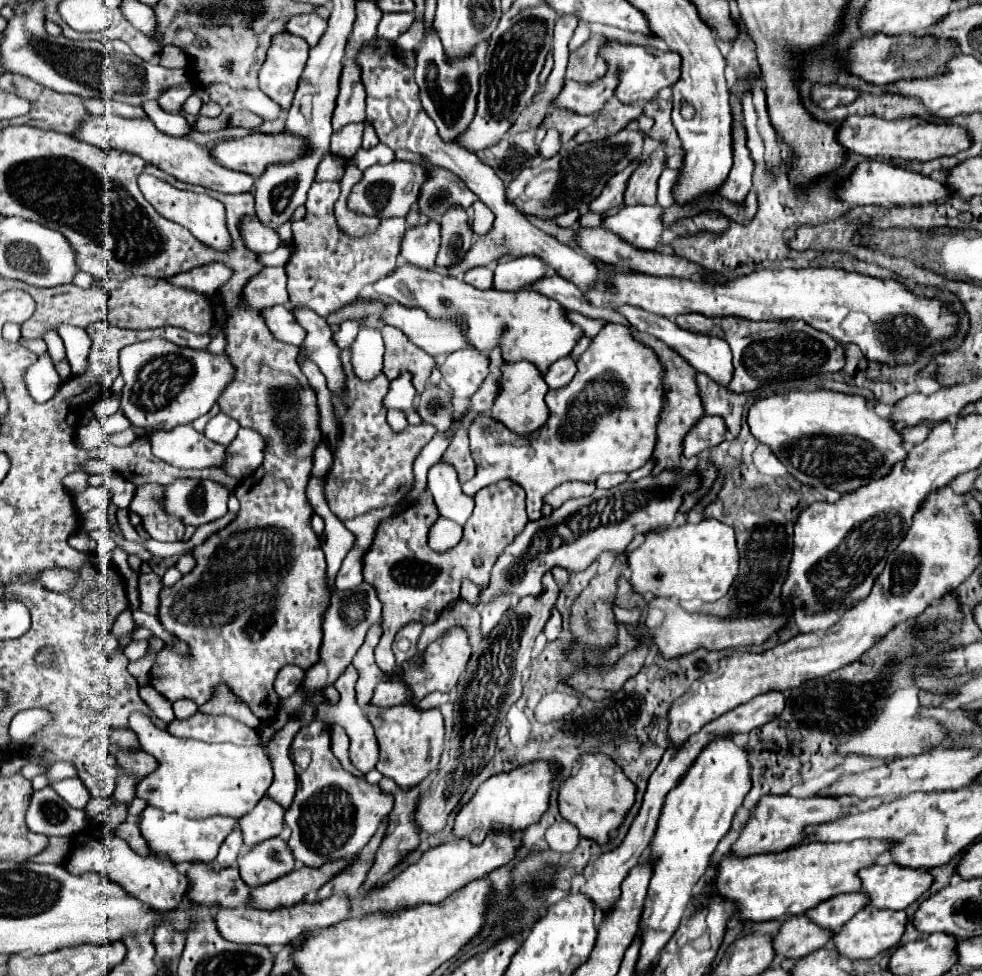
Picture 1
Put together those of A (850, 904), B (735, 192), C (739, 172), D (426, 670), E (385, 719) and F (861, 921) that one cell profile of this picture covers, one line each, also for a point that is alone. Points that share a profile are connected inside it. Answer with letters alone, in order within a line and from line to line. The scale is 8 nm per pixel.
A
B C
D
E
F

